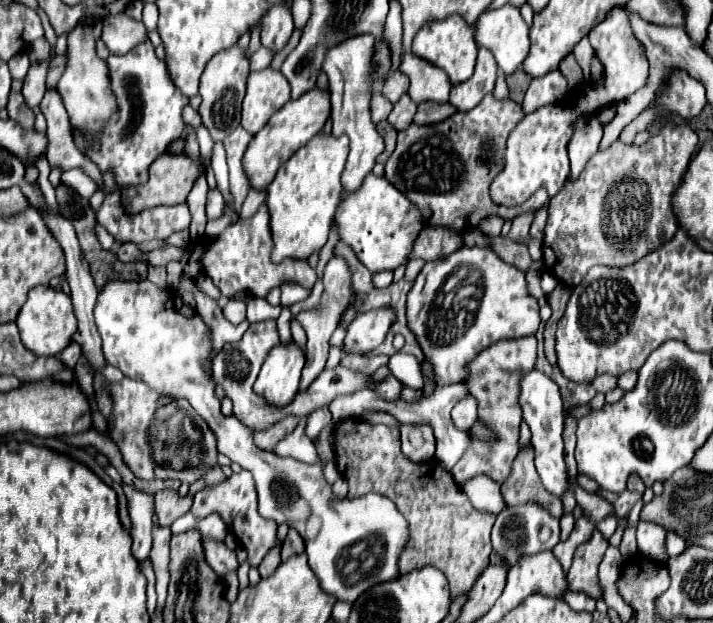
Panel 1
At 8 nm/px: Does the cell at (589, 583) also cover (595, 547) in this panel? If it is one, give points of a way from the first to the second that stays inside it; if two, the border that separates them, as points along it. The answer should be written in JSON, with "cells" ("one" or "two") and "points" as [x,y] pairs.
{"cells":"one","points":[[591,565]]}

